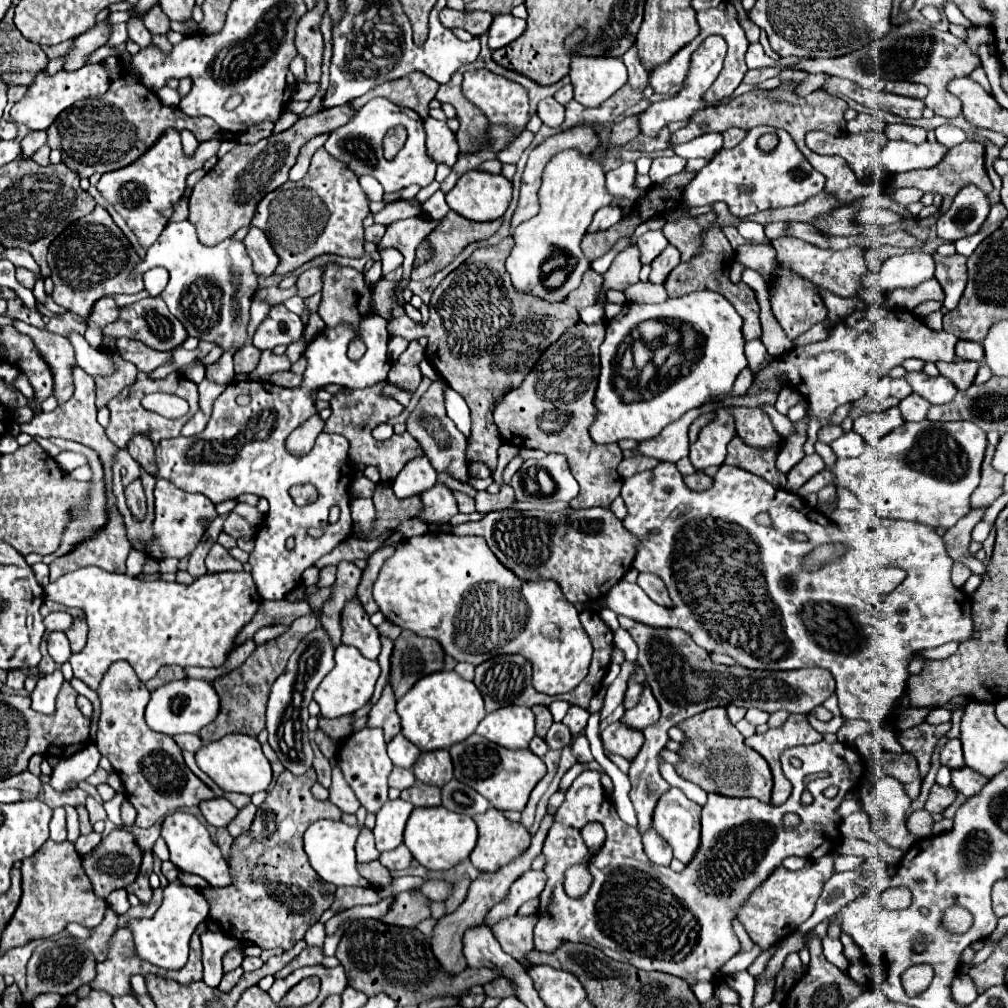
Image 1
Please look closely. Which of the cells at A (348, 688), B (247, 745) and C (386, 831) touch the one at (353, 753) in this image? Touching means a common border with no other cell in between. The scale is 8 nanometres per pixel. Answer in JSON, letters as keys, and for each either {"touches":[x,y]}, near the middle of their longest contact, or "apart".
{"A":"apart","B":"apart","C":{"touches":[382,806]}}

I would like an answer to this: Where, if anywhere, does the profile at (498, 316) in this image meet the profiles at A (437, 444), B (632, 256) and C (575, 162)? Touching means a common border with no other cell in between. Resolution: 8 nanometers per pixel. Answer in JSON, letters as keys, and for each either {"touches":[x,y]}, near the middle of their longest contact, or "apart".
{"A":{"touches":[465,453]},"B":{"touches":[598,289]},"C":{"touches":[534,294]}}

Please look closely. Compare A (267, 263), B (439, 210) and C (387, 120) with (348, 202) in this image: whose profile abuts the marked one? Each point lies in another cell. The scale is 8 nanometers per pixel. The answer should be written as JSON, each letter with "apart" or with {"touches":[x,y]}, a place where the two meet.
{"A":{"touches":[270,244]},"B":"apart","C":{"touches":[340,161]}}

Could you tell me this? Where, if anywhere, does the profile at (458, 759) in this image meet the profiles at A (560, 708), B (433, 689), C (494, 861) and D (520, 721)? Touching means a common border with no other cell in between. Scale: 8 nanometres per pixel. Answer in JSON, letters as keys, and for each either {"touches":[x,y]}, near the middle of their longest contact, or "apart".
{"A":"apart","B":{"touches":[462,740]},"C":{"touches":[496,808]},"D":{"touches":[498,744]}}

